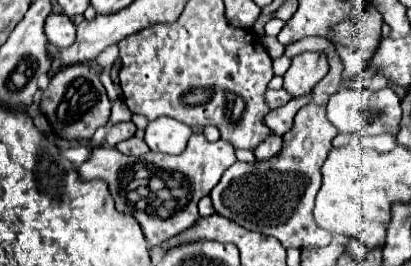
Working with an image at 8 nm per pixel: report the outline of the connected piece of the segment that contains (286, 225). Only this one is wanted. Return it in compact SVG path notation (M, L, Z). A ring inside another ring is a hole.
M305 38L285 46L285 56L293 58L303 54L305 50L325 52L329 56L329 76L325 76L313 88L313 100L301 108L295 116L295 124L289 132L283 134L283 148L277 156L263 160L263 162L235 162L219 180L219 184L211 190L213 208L217 214L237 222L239 226L265 234L275 236L285 248L315 248L331 244L331 232L319 228L313 220L313 206L315 196L321 188L321 166L331 150L331 140L337 134L333 124L329 124L325 116L325 106L329 96L339 90L343 64L335 52L335 46L325 38Z

